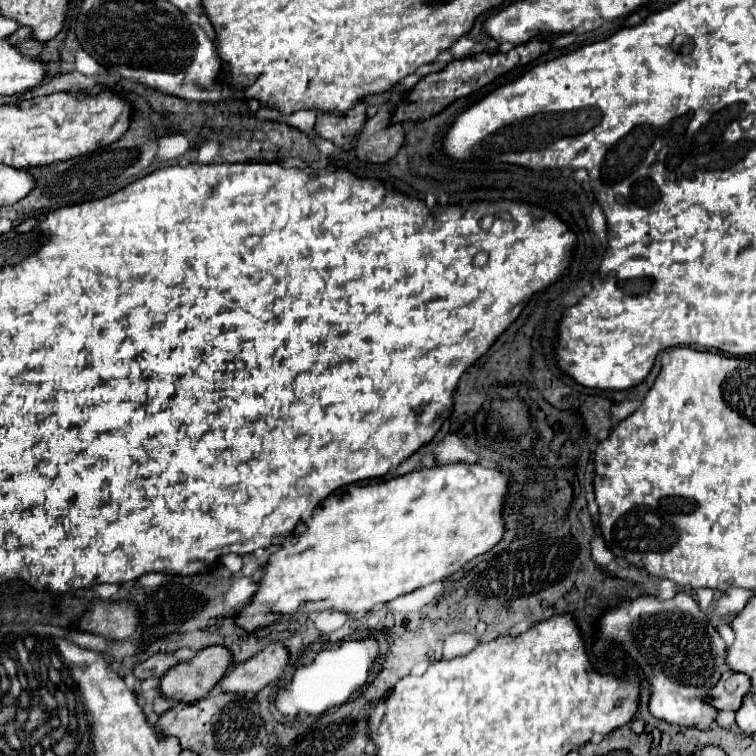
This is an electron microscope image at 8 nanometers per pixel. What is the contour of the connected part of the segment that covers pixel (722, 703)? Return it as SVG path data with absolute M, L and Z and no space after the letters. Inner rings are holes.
M727 670L721 680L713 686L711 694L709 694L709 706L721 710L731 710L735 712L741 706L741 700L745 696L745 692L749 692L751 684L749 678L741 672L731 672Z

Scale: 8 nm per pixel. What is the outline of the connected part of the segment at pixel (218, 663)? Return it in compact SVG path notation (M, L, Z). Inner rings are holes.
M209 646L199 650L191 660L169 668L159 680L163 698L191 704L207 696L231 666L229 650L223 646Z

